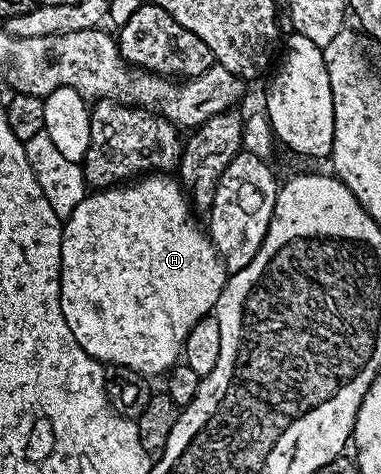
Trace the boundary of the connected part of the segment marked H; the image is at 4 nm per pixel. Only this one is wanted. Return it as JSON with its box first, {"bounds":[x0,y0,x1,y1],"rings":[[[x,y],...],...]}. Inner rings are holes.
{"bounds":[60,173,228,377],"rings":[[[151,173],[137,181],[127,182],[117,187],[107,187],[87,194],[72,210],[71,215],[62,224],[62,248],[60,249],[60,309],[64,313],[64,321],[68,321],[68,329],[72,329],[72,337],[93,359],[103,365],[127,367],[147,377],[165,376],[166,372],[179,362],[183,354],[186,338],[192,328],[202,319],[207,318],[217,308],[218,298],[228,278],[226,265],[218,256],[218,250],[210,242],[209,234],[198,228],[195,212],[190,206],[189,198],[182,190],[181,182],[166,173]]]}

